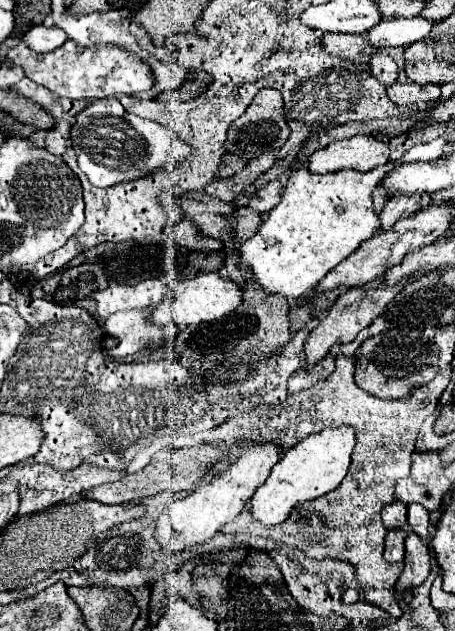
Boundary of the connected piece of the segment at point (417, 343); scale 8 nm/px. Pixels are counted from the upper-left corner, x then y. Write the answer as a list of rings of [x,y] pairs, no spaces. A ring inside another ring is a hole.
[[[390,328],[362,342],[356,358],[356,384],[376,398],[404,398],[410,388],[422,386],[434,378],[438,370],[438,348],[422,348],[420,330]]]

